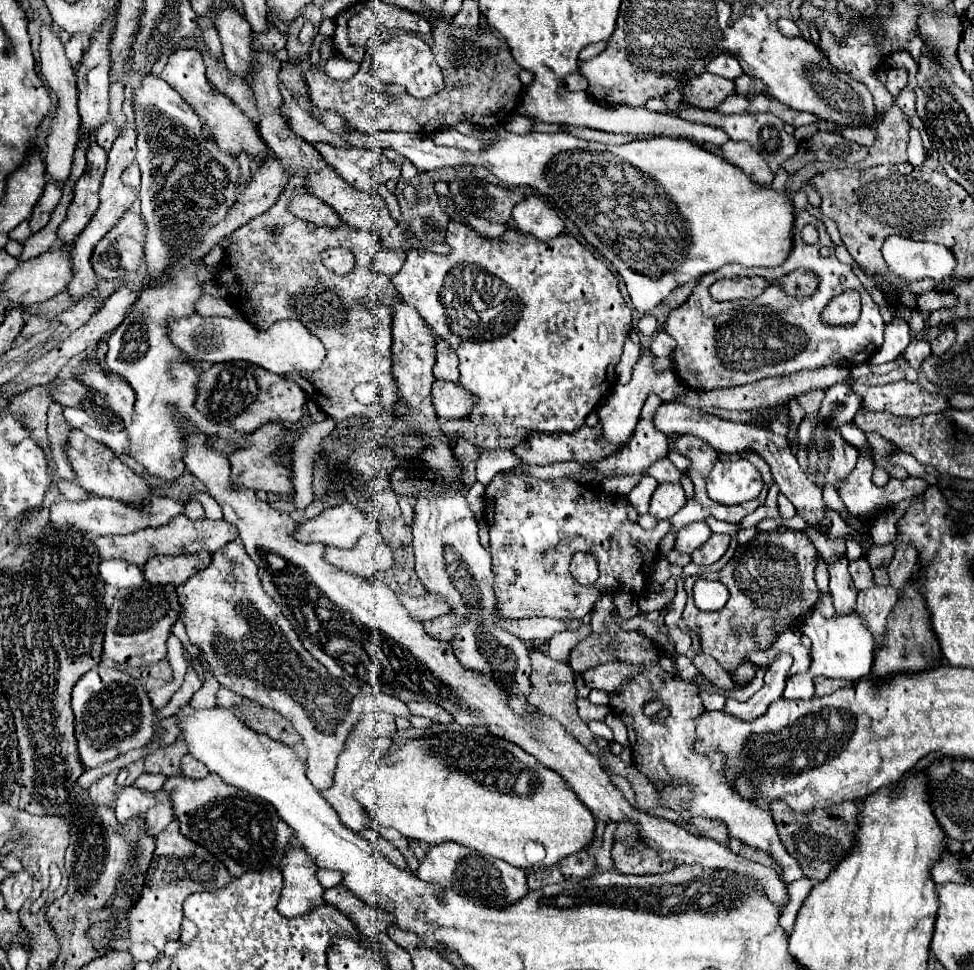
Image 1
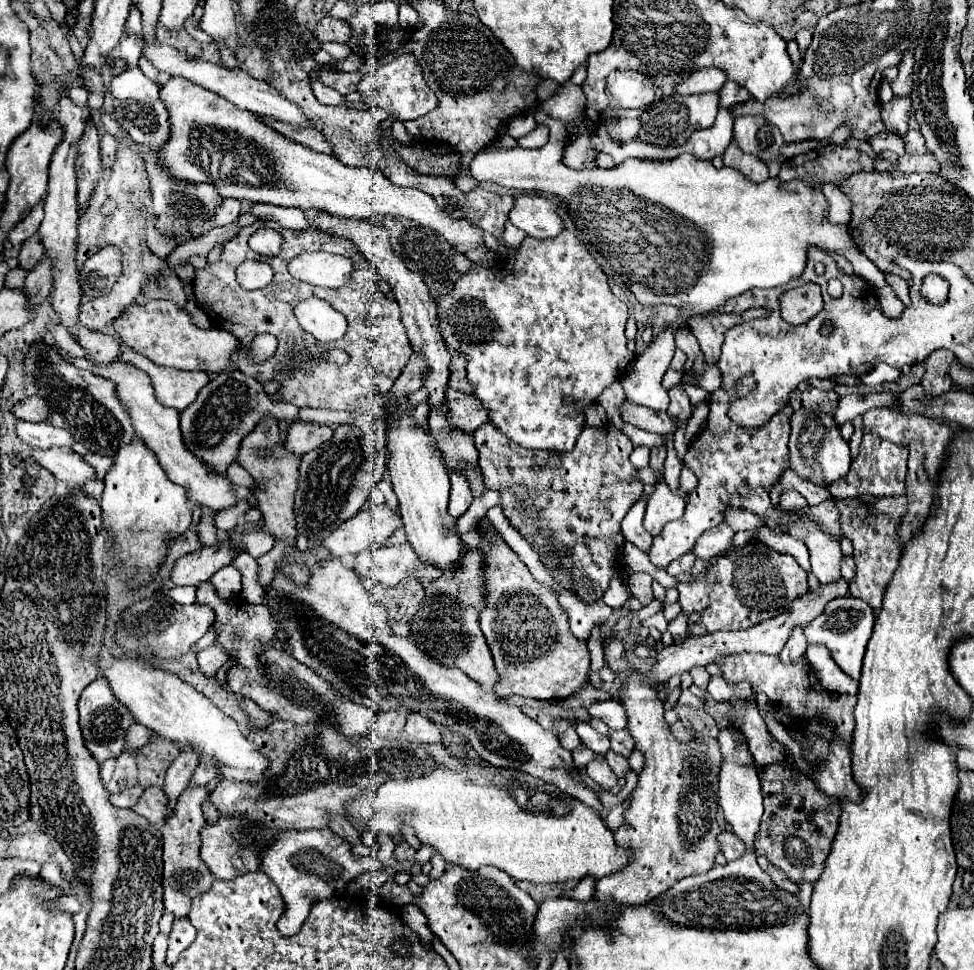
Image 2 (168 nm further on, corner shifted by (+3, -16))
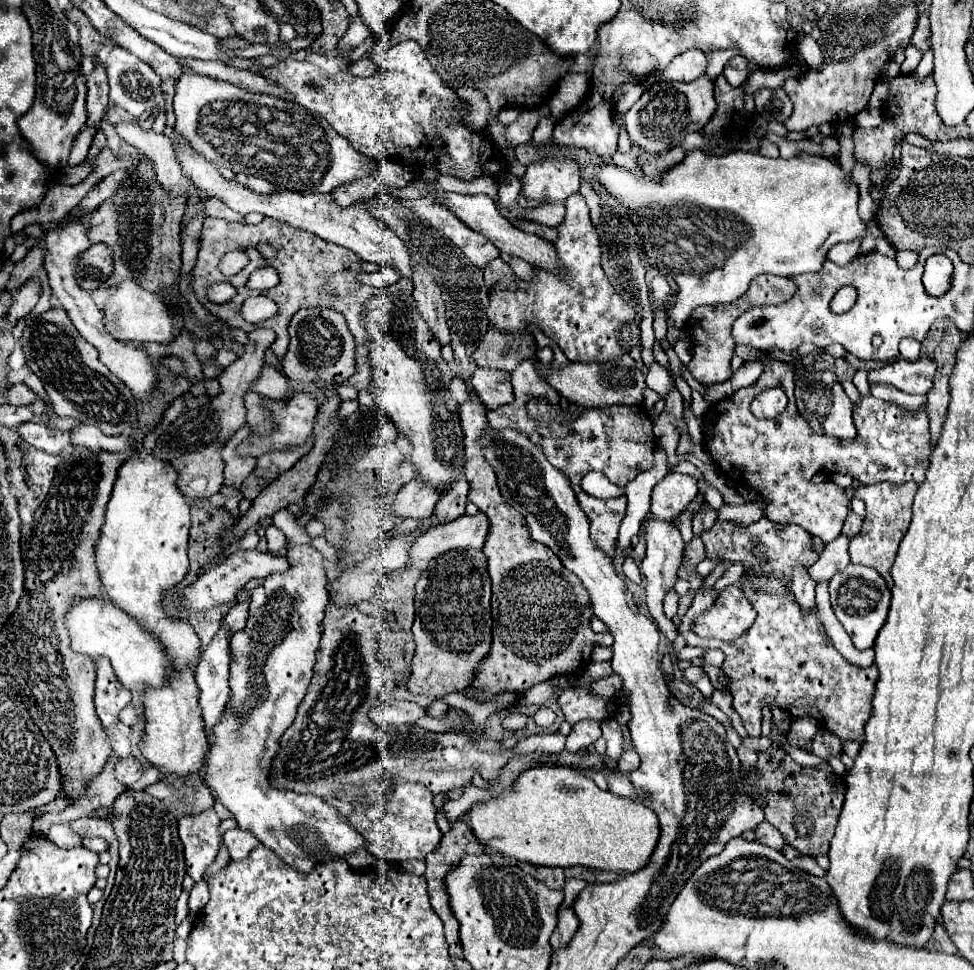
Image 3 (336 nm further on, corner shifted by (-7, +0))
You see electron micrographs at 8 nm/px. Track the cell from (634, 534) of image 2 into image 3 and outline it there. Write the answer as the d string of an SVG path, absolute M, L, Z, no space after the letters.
M648 518L648 524L646 524L646 556L640 564L640 570L642 574L646 576L646 606L650 610L650 616L652 620L658 624L658 628L664 632L664 636L674 642L678 632L676 632L676 626L670 618L666 618L664 610L662 610L662 602L664 602L664 596L668 594L668 590L674 588L678 576L678 566L682 562L682 552L684 552L684 540L680 536L680 530L676 526L670 526L668 522L662 522L662 520L652 520Z

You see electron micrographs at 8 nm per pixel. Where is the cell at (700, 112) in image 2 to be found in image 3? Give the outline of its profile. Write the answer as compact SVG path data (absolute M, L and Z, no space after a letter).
M700 76L694 82L656 82L624 116L624 126L632 144L656 156L678 146L686 134L704 128L716 110L712 88L714 82L708 76Z

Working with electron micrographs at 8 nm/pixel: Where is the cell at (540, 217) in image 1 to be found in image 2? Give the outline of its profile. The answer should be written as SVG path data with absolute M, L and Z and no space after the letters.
M520 194L516 196L514 206L516 208L512 208L510 212L510 222L532 238L556 238L564 230L560 216L554 212L556 206L544 196Z

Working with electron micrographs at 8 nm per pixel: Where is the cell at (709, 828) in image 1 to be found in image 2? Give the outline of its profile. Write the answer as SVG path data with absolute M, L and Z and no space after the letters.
M722 830L716 838L718 838L718 844L720 844L720 852L726 856L728 862L740 858L742 852L746 850L744 842L732 830Z

